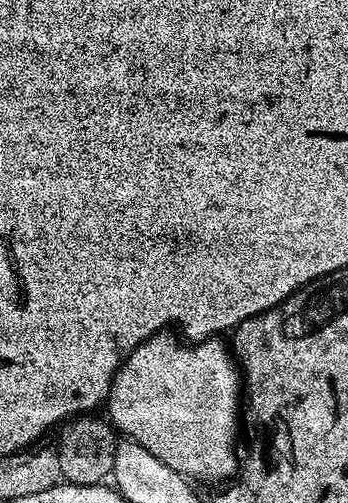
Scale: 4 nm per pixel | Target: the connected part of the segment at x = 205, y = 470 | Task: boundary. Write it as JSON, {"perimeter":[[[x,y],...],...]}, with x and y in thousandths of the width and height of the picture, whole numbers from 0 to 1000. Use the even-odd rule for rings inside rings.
{"perimeter":[[[466,656],[454,660],[448,668],[434,670],[434,674],[414,676],[359,716],[359,722],[351,724],[333,746],[325,748],[325,765],[313,777],[307,797],[307,813],[313,811],[307,835],[356,873],[382,875],[388,881],[397,881],[399,887],[411,887],[414,895],[428,895],[434,903],[457,911],[457,917],[509,936],[520,946],[540,950],[546,956],[647,952],[647,956],[655,956],[687,930],[681,883],[670,877],[681,867],[681,835],[687,843],[687,829],[698,819],[698,748],[687,738],[684,718],[672,710],[661,686],[649,682],[649,678],[644,684],[644,674],[615,672],[609,676],[583,676],[540,684],[523,680],[506,666],[497,670],[483,668],[486,664],[483,658]]]}

